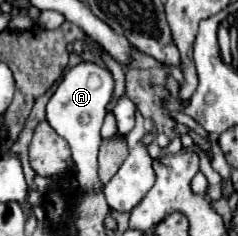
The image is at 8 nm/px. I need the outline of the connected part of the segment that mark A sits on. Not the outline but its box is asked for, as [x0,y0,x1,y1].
[47,60,115,192]

